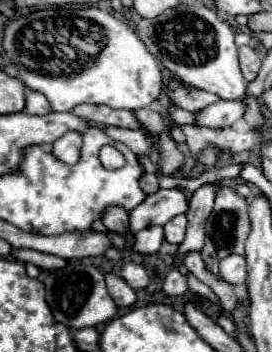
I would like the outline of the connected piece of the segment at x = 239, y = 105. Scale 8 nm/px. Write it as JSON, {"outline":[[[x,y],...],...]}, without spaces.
{"outline":[[[218,100],[216,104],[198,112],[198,126],[206,128],[230,128],[246,114],[244,100]]]}

